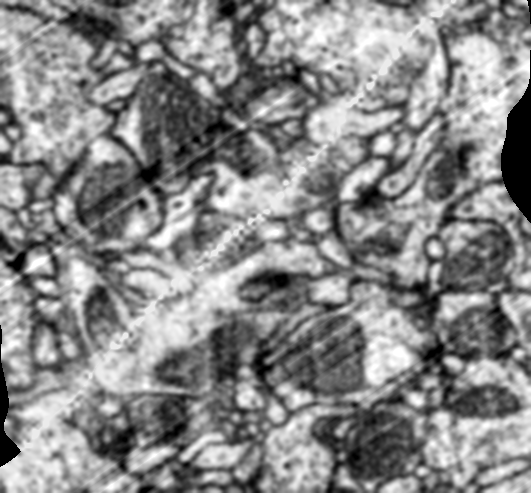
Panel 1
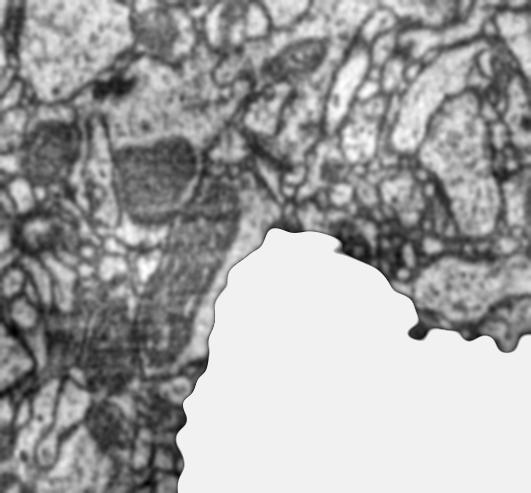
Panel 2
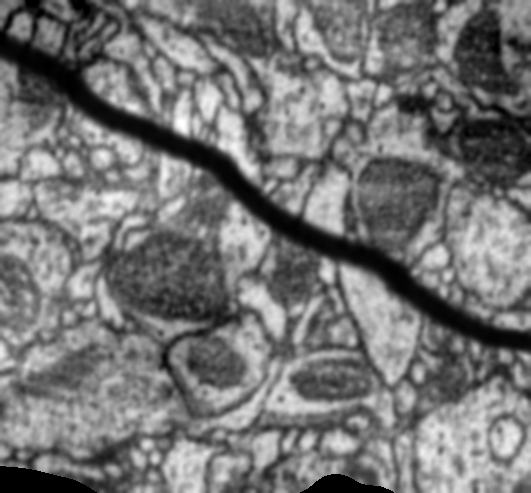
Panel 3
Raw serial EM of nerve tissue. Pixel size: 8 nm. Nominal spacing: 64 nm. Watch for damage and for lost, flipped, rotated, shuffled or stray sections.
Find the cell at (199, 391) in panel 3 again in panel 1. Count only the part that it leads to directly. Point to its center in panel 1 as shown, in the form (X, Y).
(102, 202)

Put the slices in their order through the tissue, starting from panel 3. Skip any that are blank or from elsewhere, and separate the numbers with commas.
3, 1, 2

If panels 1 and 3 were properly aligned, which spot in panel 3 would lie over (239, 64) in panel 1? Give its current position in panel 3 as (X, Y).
(126, 185)

